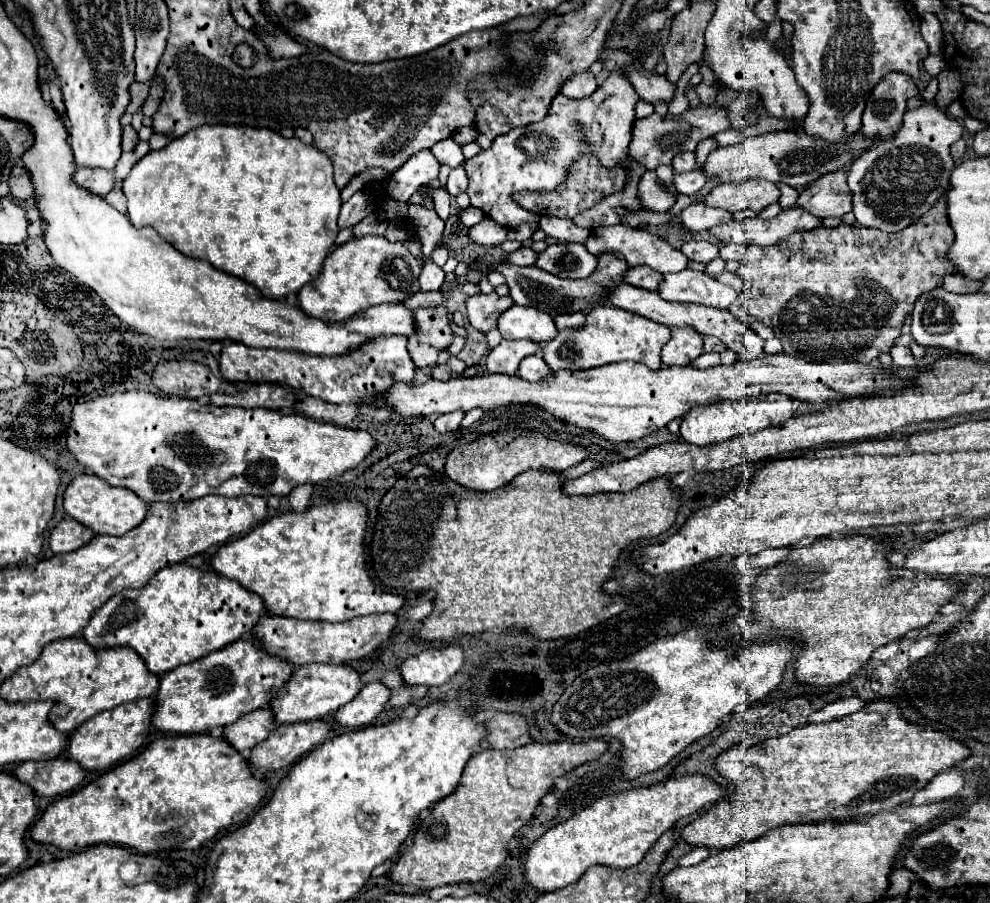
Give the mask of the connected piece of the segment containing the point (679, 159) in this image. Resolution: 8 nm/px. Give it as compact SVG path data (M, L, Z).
M680 152L680 154L676 154L676 158L672 160L672 168L676 172L694 170L696 168L696 156L694 156L694 152Z

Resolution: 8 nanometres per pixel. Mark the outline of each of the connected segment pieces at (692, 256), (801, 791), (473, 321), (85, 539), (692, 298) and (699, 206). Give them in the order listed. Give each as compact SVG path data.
M690 240L680 250L684 252L684 256L688 260L696 260L696 262L704 262L704 264L718 258L718 246L704 242L704 240Z
M884 698L882 702L874 700L858 714L850 714L824 724L800 726L756 746L736 744L730 750L718 754L714 768L720 772L720 776L724 774L724 778L736 786L736 792L730 798L716 802L716 806L712 806L704 816L690 822L682 830L682 840L692 846L722 850L740 842L756 840L766 830L780 824L816 824L828 818L834 822L862 820L866 816L874 816L908 802L940 770L950 768L968 756L970 750L962 742L952 740L932 728L922 728L906 722L892 698Z
M496 292L492 294L476 294L470 296L466 300L466 316L468 322L474 330L486 334L488 330L492 330L496 326L498 316L508 310L512 306L512 298L510 296L498 296Z
M68 518L62 520L52 532L50 532L50 550L54 554L58 552L74 552L80 546L88 544L92 540L94 532L86 526L80 526L80 522Z
M694 270L666 274L658 294L668 302L686 302L714 308L728 308L738 296L732 288L706 276L704 272Z
M696 202L682 210L680 220L682 220L684 228L688 228L692 232L700 232L700 230L710 230L714 226L732 222L732 214L728 210L710 208L710 206L704 206L702 202Z

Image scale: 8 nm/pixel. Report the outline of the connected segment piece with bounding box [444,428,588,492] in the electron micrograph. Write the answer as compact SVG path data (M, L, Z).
M504 428L498 432L498 436L482 436L480 440L472 444L456 446L448 458L444 472L450 480L464 486L472 492L488 492L496 490L500 486L506 486L516 478L518 474L526 470L566 470L578 462L582 462L588 456L588 452L574 444L562 444L546 440L542 434L530 434L518 428Z

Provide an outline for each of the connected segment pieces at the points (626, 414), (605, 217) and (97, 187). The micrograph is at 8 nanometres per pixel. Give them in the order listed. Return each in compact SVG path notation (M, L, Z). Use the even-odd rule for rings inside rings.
M766 354L764 358L756 358L752 362L734 362L730 366L714 366L706 370L698 370L694 366L676 366L676 368L660 368L656 372L648 370L648 366L640 362L618 362L618 364L608 364L592 370L560 370L556 374L548 374L548 378L540 382L526 382L518 376L500 376L500 374L488 374L488 376L474 376L474 378L454 378L448 382L440 380L428 380L424 384L404 384L396 382L390 390L380 394L380 398L374 402L374 408L390 408L394 414L402 418L410 416L432 416L432 414L446 414L452 410L462 410L468 412L472 408L482 408L484 412L492 412L500 406L512 406L512 404L522 404L522 406L536 406L548 414L552 414L560 422L568 422L572 426L592 430L604 440L610 442L632 442L640 440L660 428L664 428L670 420L682 418L688 410L700 404L716 404L722 400L742 400L746 396L760 396L760 394L786 394L794 400L808 400L800 398L798 388L814 390L820 392L824 386L840 392L842 388L864 388L864 392L884 392L884 390L904 390L910 388L912 378L902 378L898 376L894 366L884 366L884 364L860 364L860 362L844 362L844 364L814 364L798 356L790 354Z
M614 70L606 82L588 98L568 98L558 94L552 102L552 110L542 122L534 122L508 134L496 138L490 150L482 150L474 158L466 160L464 168L470 180L468 196L472 206L480 208L488 218L496 220L500 226L518 228L520 224L528 224L532 230L538 230L540 216L516 204L512 200L514 192L530 190L530 192L552 192L556 190L568 176L568 168L580 154L594 154L604 168L622 166L628 172L628 184L624 188L624 196L614 200L614 210L608 212L584 212L572 218L572 222L580 228L604 228L612 224L622 224L626 214L640 212L640 196L638 182L646 168L638 162L628 160L628 144L632 140L632 124L634 124L634 106L638 96L632 90L628 78L624 78L622 70Z
M76 168L74 182L80 188L86 188L92 194L106 196L114 186L114 170L92 170L92 168Z

